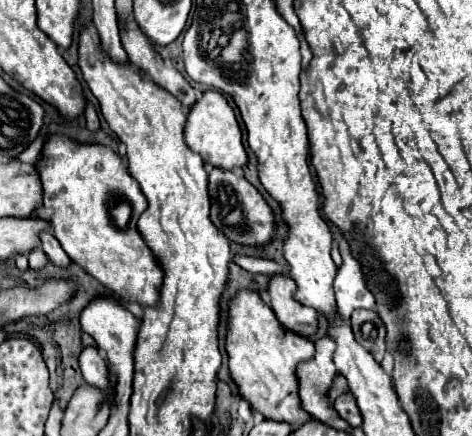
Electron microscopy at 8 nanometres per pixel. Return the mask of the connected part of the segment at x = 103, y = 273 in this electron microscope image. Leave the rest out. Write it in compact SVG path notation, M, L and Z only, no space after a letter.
M52 136L44 144L44 158L38 162L38 170L44 186L44 208L52 210L52 234L62 244L64 252L102 286L118 294L126 304L156 306L156 302L160 302L164 270L158 256L146 248L146 242L138 232L138 218L146 210L148 202L140 192L138 182L122 166L120 156L106 146L84 146L64 136Z

